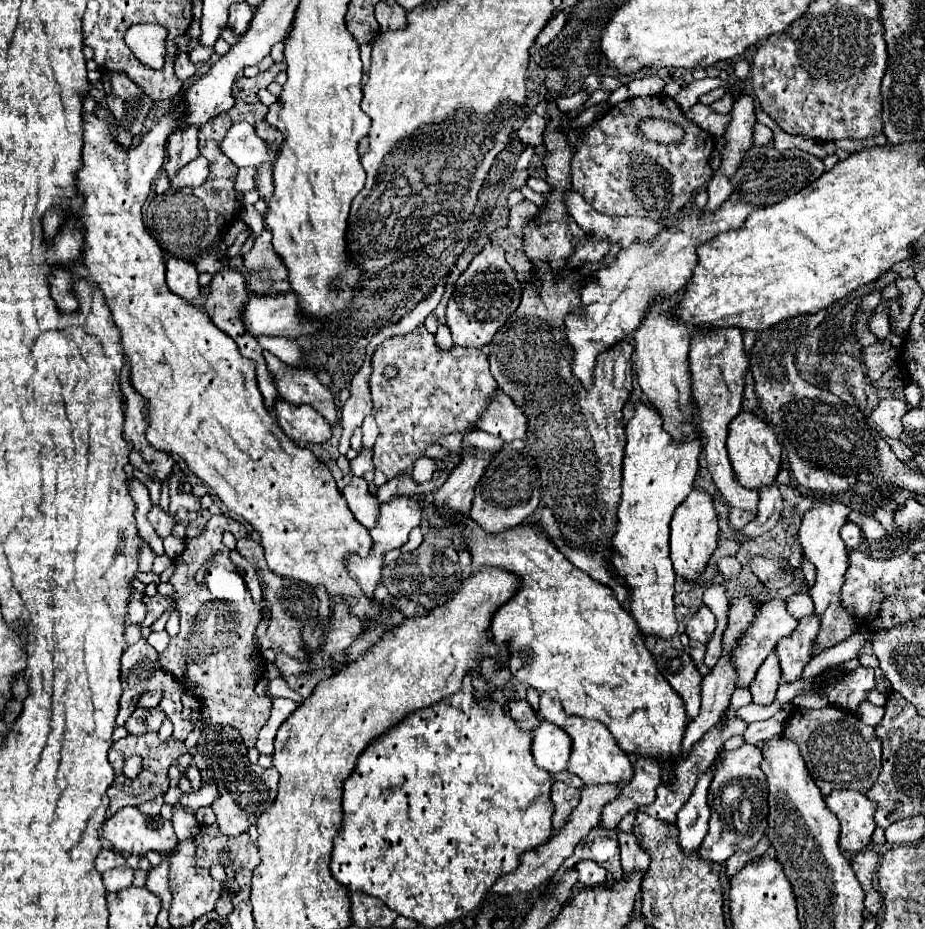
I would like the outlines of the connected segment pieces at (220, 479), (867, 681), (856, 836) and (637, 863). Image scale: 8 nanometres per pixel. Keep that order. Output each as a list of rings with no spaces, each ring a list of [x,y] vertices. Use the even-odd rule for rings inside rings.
[[[167,114],[161,122],[157,122],[157,124],[153,126],[153,130],[149,130],[149,134],[145,134],[145,136],[141,138],[139,144],[135,144],[135,146],[131,146],[129,150],[125,150],[125,148],[121,148],[121,144],[113,138],[105,122],[101,122],[97,116],[87,116],[87,118],[85,118],[85,124],[83,124],[83,128],[85,128],[85,136],[83,136],[83,142],[85,142],[85,144],[83,144],[83,168],[81,168],[81,172],[79,172],[79,176],[77,176],[77,186],[79,186],[79,190],[81,190],[83,196],[85,196],[85,206],[83,206],[83,210],[81,210],[81,222],[83,222],[85,228],[87,228],[87,238],[85,238],[85,244],[87,244],[87,246],[83,246],[83,248],[85,248],[85,256],[81,256],[81,262],[75,264],[73,272],[53,270],[53,274],[49,276],[51,296],[55,298],[55,302],[59,302],[59,310],[61,310],[61,312],[73,312],[73,310],[77,310],[77,300],[75,300],[75,296],[73,296],[73,292],[71,292],[71,284],[73,284],[73,280],[77,278],[77,274],[81,274],[81,264],[83,264],[83,266],[87,268],[87,274],[89,274],[87,278],[91,278],[95,284],[99,284],[99,288],[105,292],[105,298],[107,298],[107,304],[109,304],[109,308],[111,308],[113,320],[115,320],[115,324],[119,326],[119,330],[121,330],[121,334],[123,334],[123,352],[125,352],[125,358],[129,360],[131,368],[149,368],[151,376],[155,376],[155,378],[149,378],[149,376],[145,378],[145,376],[141,376],[141,372],[137,372],[137,370],[131,372],[133,388],[135,388],[139,394],[143,394],[143,396],[149,400],[149,404],[151,404],[151,406],[149,406],[149,430],[147,430],[147,440],[149,440],[149,444],[155,446],[157,450],[171,452],[171,454],[179,454],[179,456],[187,462],[189,470],[191,470],[193,474],[197,474],[207,486],[211,486],[213,492],[219,496],[219,500],[221,500],[231,512],[235,512],[239,518],[243,518],[245,522],[249,522],[249,524],[259,532],[259,536],[261,536],[261,546],[263,546],[263,550],[265,550],[265,560],[267,560],[269,570],[273,570],[275,574],[285,576],[285,578],[301,580],[301,582],[305,582],[305,584],[309,584],[309,586],[325,586],[325,590],[327,590],[327,594],[329,594],[329,610],[333,610],[333,602],[335,602],[335,596],[337,596],[337,594],[339,594],[339,596],[345,596],[345,598],[347,598],[347,596],[353,596],[353,598],[357,600],[357,606],[351,606],[349,612],[351,612],[351,616],[357,616],[361,622],[367,624],[367,628],[365,628],[363,632],[367,632],[373,624],[383,624],[383,622],[389,624],[387,630],[391,630],[391,628],[399,626],[401,622],[405,622],[407,616],[405,616],[403,612],[399,612],[395,606],[387,606],[387,608],[385,608],[377,598],[365,596],[363,590],[359,588],[359,584],[357,584],[355,580],[351,580],[349,574],[347,574],[347,560],[349,560],[353,554],[357,554],[357,556],[367,556],[367,554],[371,552],[371,548],[373,548],[373,540],[371,540],[371,536],[369,536],[369,530],[367,530],[365,526],[361,526],[361,524],[353,518],[351,510],[347,508],[345,498],[343,498],[343,494],[339,492],[337,482],[335,482],[329,466],[325,466],[321,460],[317,460],[317,456],[315,456],[309,448],[301,448],[301,446],[293,444],[293,442],[279,430],[273,414],[265,408],[263,396],[261,396],[261,392],[259,392],[257,374],[255,374],[255,362],[253,362],[251,358],[241,356],[235,340],[233,340],[231,336],[227,336],[225,332],[221,332],[203,310],[199,310],[197,306],[189,304],[189,302],[183,300],[181,296],[173,294],[173,292],[167,288],[167,284],[165,284],[163,252],[161,252],[161,248],[157,246],[157,242],[149,236],[149,232],[147,232],[147,228],[145,228],[145,224],[143,224],[141,208],[143,208],[143,204],[145,204],[145,200],[147,200],[147,196],[149,196],[149,192],[151,192],[153,178],[157,176],[157,172],[159,172],[161,166],[165,164],[165,142],[167,142],[167,136],[169,136],[169,134],[175,130],[175,126],[177,126],[175,120],[177,120],[177,114]]]
[[[859,666],[857,670],[847,672],[839,686],[829,688],[827,698],[829,698],[829,704],[835,702],[835,706],[841,706],[845,710],[855,712],[859,702],[865,700],[865,692],[871,690],[871,688],[875,688],[873,668]]]
[[[833,790],[825,798],[825,802],[841,822],[841,850],[863,850],[871,842],[871,834],[875,830],[875,802],[871,802],[865,794],[857,790]]]
[[[615,830],[621,846],[621,866],[625,872],[637,868],[637,870],[647,870],[649,868],[649,854],[639,846],[635,834],[631,832],[621,832]]]

